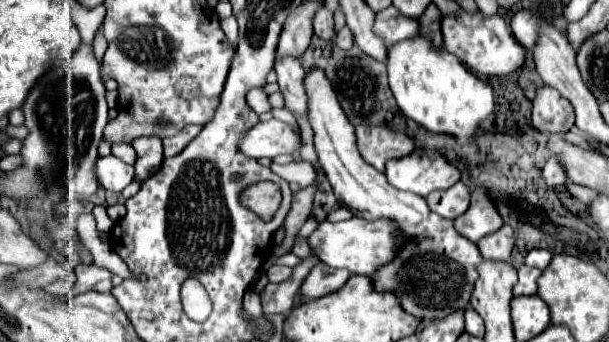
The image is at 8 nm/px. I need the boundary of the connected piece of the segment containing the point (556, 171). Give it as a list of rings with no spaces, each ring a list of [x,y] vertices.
[[[554,157],[548,159],[548,163],[544,165],[544,169],[542,169],[542,179],[544,179],[544,183],[546,183],[548,187],[554,187],[554,189],[558,189],[560,185],[566,183],[564,169],[562,169],[560,163],[556,163]]]

